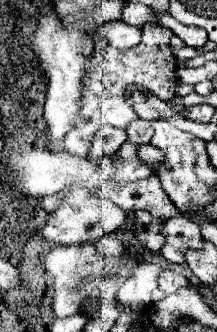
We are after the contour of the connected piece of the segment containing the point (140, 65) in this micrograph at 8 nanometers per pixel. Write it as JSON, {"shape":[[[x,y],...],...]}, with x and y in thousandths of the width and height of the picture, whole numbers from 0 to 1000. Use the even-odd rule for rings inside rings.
{"shape":[[[668,72],[654,84],[650,127],[576,157],[553,157],[548,190],[548,166],[535,172],[535,160],[525,166],[512,157],[521,151],[475,145],[475,157],[456,157],[456,163],[438,163],[438,151],[429,154],[429,169],[396,193],[396,223],[378,238],[369,349],[387,355],[392,367],[364,367],[350,392],[323,392],[300,404],[290,458],[323,458],[332,467],[410,479],[419,428],[465,386],[521,380],[521,386],[581,392],[585,373],[631,361],[631,343],[613,337],[613,325],[567,301],[567,271],[585,253],[668,253],[724,295],[742,295],[760,307],[779,307],[806,289],[806,265],[816,265],[806,169],[788,163],[779,130],[797,96],[751,78],[696,78],[691,72]]]}

